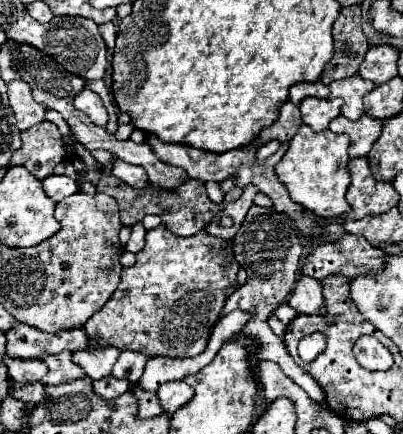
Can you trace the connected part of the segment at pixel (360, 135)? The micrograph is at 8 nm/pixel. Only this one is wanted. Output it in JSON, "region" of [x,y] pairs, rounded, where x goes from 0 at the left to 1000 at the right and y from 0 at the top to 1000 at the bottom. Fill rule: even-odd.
{"region":[[[836,267],[816,286],[816,300],[826,300],[831,309],[861,309],[871,318],[871,336],[866,336],[871,364],[911,359],[945,309],[945,295],[950,286],[940,276],[926,276],[921,267],[901,267],[881,281],[861,276],[856,267]]]}

